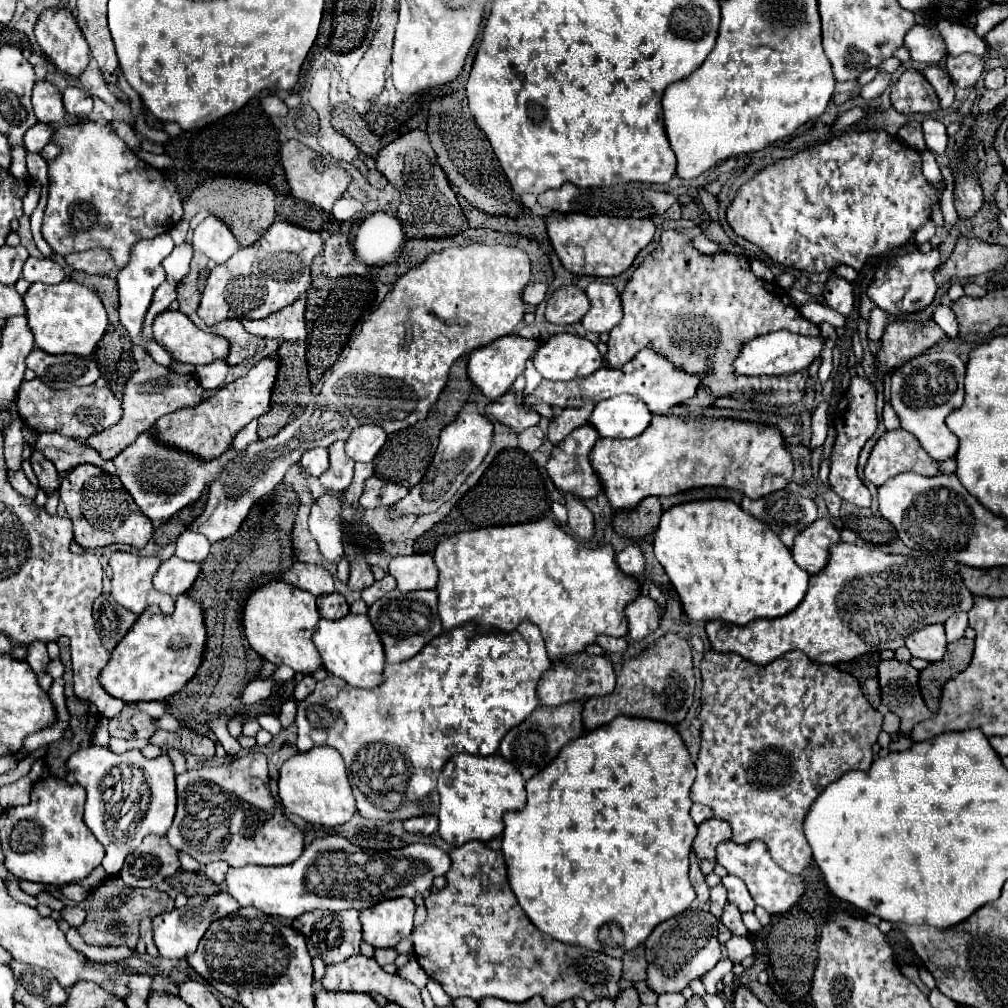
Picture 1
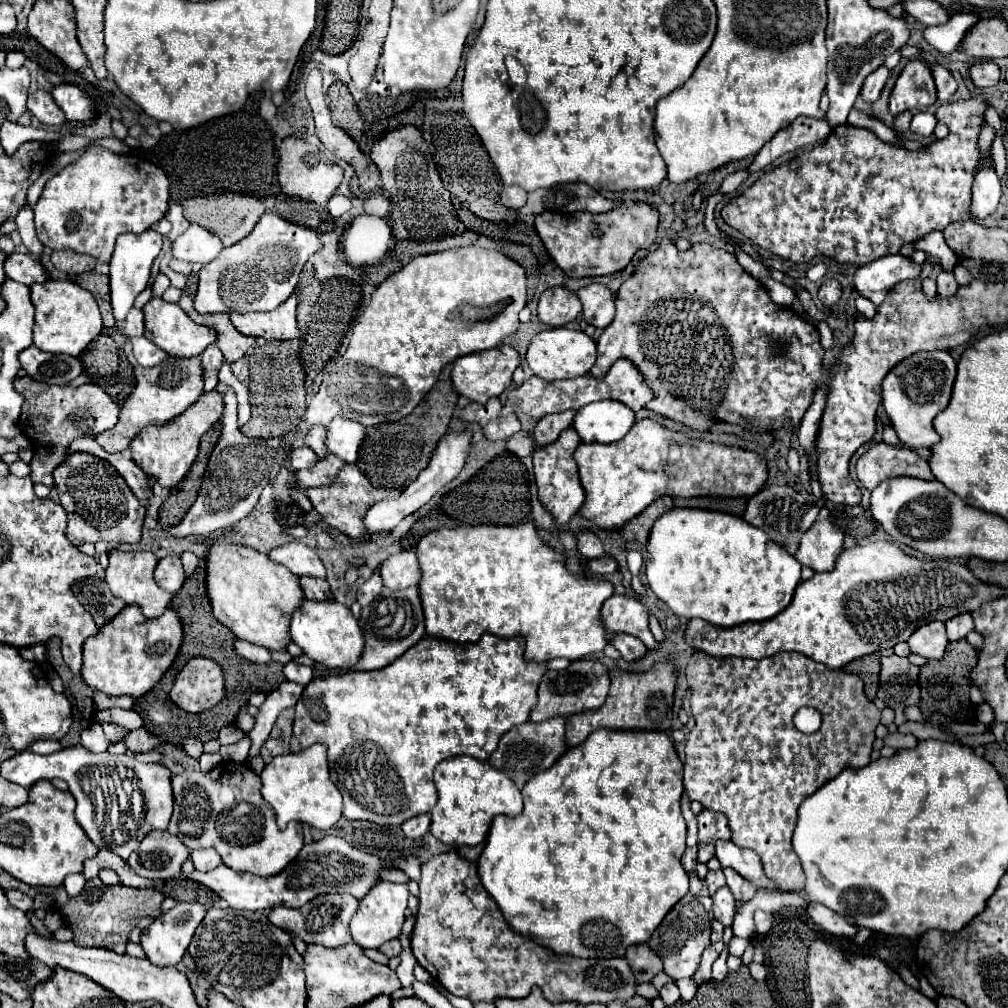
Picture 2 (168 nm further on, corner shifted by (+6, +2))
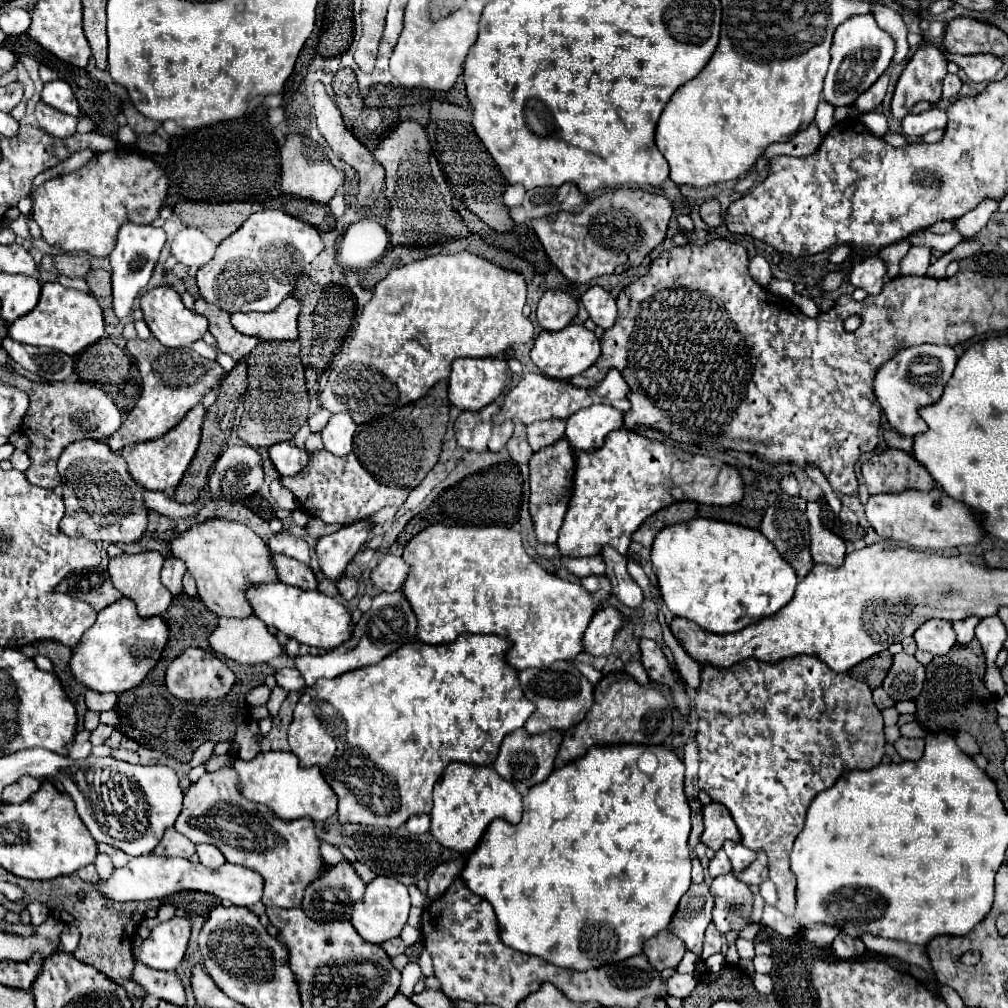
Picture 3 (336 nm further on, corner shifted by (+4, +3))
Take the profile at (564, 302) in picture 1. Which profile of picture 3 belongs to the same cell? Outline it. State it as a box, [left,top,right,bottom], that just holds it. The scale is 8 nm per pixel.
[537,291,579,331]

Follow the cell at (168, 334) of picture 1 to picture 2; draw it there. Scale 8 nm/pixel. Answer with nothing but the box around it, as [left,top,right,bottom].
[143,298,217,358]

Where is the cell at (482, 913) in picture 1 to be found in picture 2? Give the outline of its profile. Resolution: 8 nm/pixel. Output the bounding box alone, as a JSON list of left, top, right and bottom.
[411,852,637,1004]

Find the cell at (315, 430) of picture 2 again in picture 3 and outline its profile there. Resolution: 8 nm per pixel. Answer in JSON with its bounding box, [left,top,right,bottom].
[309,411,331,433]

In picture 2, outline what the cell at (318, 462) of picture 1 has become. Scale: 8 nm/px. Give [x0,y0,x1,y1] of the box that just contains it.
[291,446,317,470]

